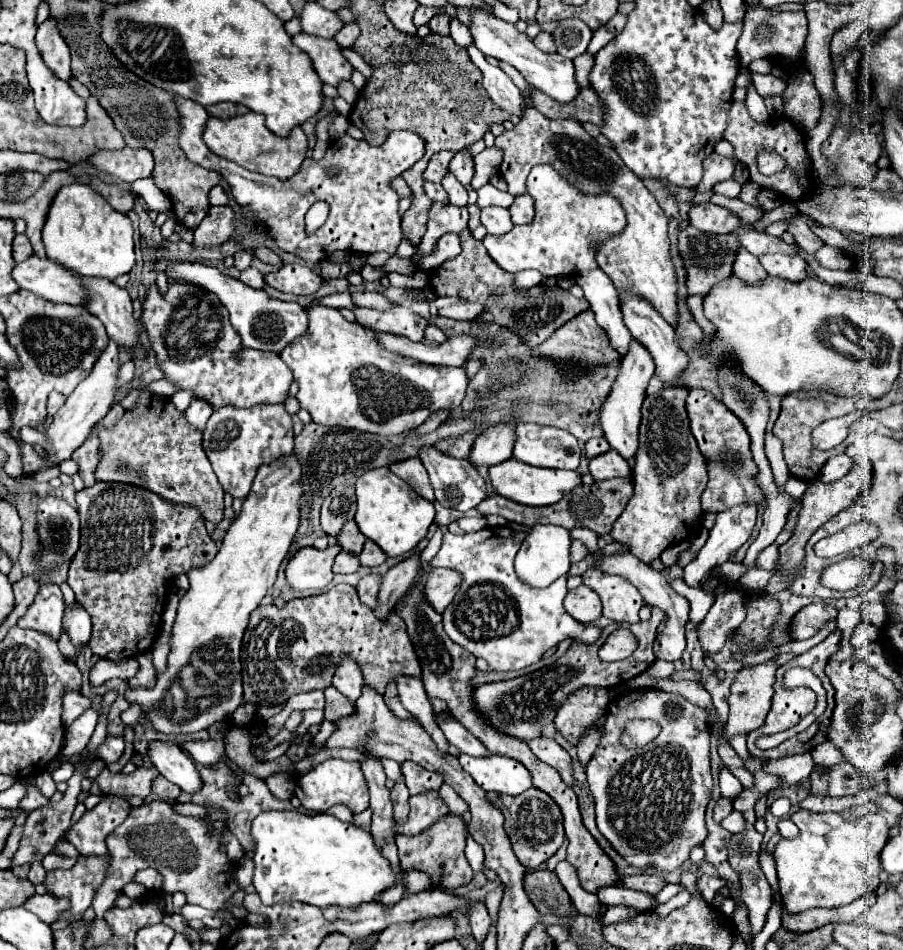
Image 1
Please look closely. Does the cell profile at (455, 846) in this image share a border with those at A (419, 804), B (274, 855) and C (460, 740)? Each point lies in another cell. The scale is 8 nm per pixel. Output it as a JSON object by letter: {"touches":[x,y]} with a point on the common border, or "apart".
{"A":{"touches":[425,828]},"B":{"touches":[421,871]},"C":"apart"}

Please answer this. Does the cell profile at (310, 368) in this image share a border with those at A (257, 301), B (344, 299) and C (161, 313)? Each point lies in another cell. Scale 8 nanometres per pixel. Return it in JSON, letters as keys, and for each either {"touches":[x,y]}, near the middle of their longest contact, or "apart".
{"A":{"touches":[299,336]},"B":{"touches":[326,306]},"C":{"touches":[287,366]}}

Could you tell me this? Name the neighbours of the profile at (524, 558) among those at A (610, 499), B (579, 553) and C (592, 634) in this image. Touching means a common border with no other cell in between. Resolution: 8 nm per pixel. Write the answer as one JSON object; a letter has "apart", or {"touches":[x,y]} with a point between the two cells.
{"A":{"touches":[552,524]},"B":{"touches":[569,551]},"C":{"touches":[523,580]}}

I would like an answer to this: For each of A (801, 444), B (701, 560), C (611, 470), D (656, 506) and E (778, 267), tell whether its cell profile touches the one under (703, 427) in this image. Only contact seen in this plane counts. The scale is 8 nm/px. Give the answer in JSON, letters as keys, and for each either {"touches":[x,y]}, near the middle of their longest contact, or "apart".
{"A":"apart","B":{"touches":[737,504]},"C":"apart","D":{"touches":[698,450]},"E":"apart"}

